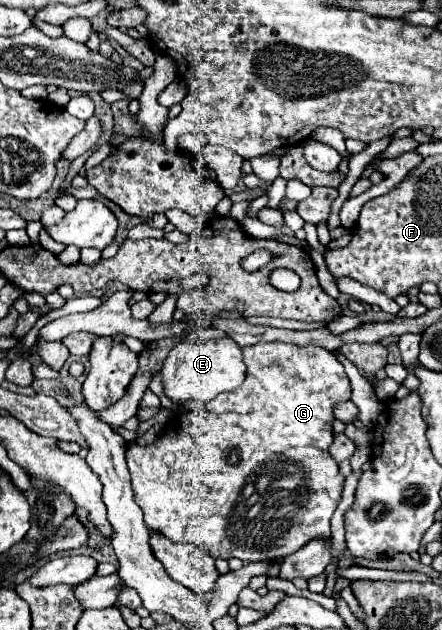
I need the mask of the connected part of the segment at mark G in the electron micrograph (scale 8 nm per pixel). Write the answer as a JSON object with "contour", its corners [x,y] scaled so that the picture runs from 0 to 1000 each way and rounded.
{"contour":[[[588,541],[588,544],[552,554],[552,576],[557,576],[557,602],[534,621],[489,627],[480,637],[471,637],[462,643],[457,652],[403,656],[398,675],[394,675],[394,668],[385,668],[376,675],[376,687],[367,697],[357,697],[353,703],[344,703],[335,710],[294,706],[285,716],[285,732],[290,732],[294,754],[299,754],[303,795],[321,805],[326,830],[335,833],[335,840],[362,843],[394,862],[448,865],[452,871],[471,875],[480,884],[502,884],[502,887],[538,884],[548,890],[620,890],[620,887],[643,887],[647,881],[688,868],[688,862],[697,862],[697,856],[710,856],[715,849],[747,849],[747,824],[769,798],[769,773],[778,767],[778,757],[769,757],[769,751],[765,751],[760,732],[742,722],[742,710],[756,703],[756,684],[751,684],[756,652],[751,649],[760,640],[787,637],[796,627],[796,617],[792,617],[787,595],[783,595],[774,576],[760,570],[760,563],[751,557],[742,557],[733,551],[715,551],[715,548],[674,551],[661,544]]]}

